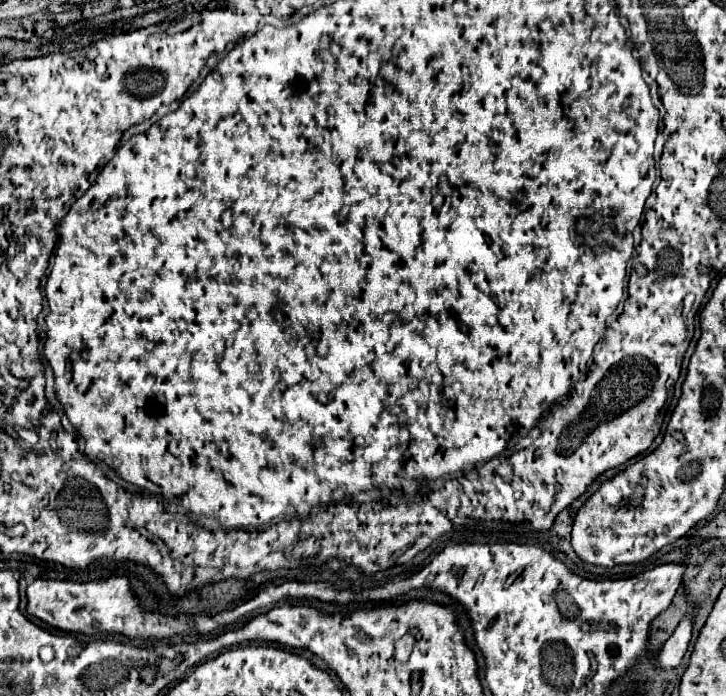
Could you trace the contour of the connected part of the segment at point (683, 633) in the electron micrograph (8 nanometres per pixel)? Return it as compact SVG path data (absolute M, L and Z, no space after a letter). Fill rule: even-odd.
M687 613L685 619L679 623L679 627L675 629L675 633L669 637L669 641L663 645L661 653L659 653L659 663L663 669L675 669L689 645L691 639L691 629L693 629L693 621L695 621L695 613Z

